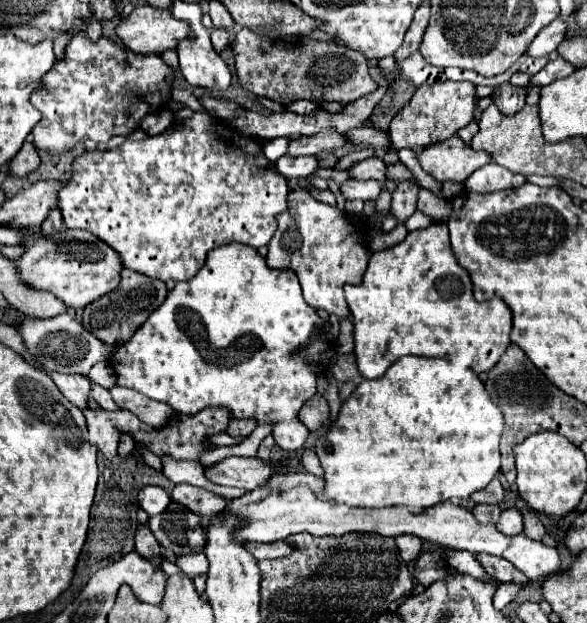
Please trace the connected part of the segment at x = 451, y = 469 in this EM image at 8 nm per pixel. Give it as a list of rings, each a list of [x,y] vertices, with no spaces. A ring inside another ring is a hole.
[[[401,357],[399,361],[395,361],[395,365],[391,365],[391,369],[379,377],[379,379],[365,379],[353,393],[349,399],[345,399],[345,403],[341,405],[339,411],[339,419],[335,421],[335,425],[329,429],[327,435],[319,437],[315,441],[315,453],[321,461],[321,467],[325,469],[325,483],[327,483],[327,491],[331,493],[331,497],[335,497],[335,501],[345,503],[349,507],[389,507],[389,505],[401,505],[407,507],[413,513],[421,513],[427,507],[433,507],[441,501],[449,501],[449,499],[467,499],[471,493],[485,489],[489,485],[489,481],[497,475],[499,471],[499,463],[501,463],[501,453],[499,453],[499,439],[501,433],[505,429],[505,421],[503,421],[503,413],[501,409],[491,401],[491,397],[487,397],[487,389],[483,385],[483,381],[477,377],[475,371],[467,369],[467,367],[457,367],[453,363],[449,363],[447,359],[427,359],[427,357]]]

